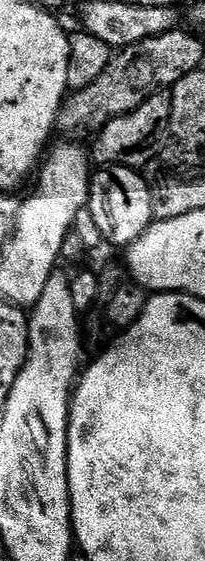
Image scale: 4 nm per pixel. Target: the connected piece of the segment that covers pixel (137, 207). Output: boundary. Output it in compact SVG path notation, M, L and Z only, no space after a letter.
M104 166L96 170L91 177L91 198L89 206L97 229L101 229L108 244L116 243L120 249L126 249L136 243L151 228L155 219L153 205L155 196L152 184L142 179L138 170L129 167Z

